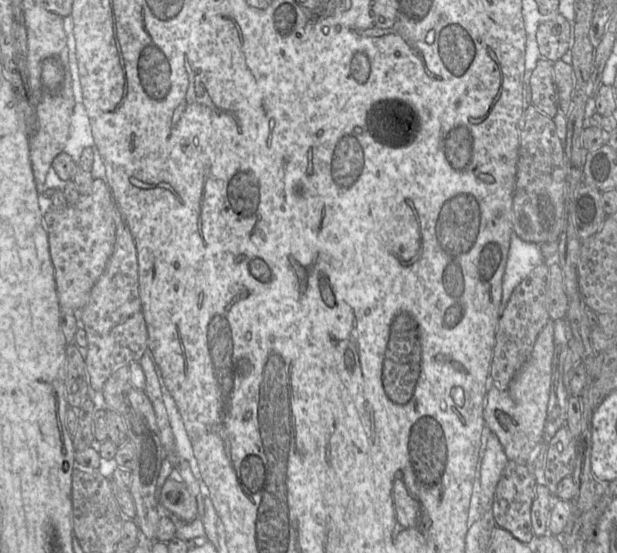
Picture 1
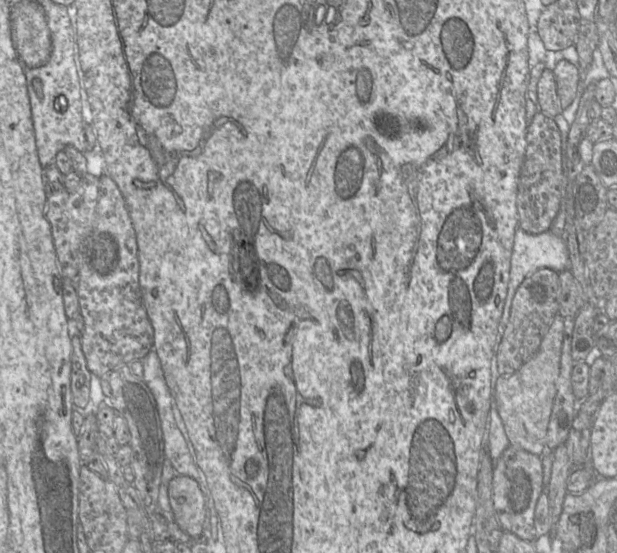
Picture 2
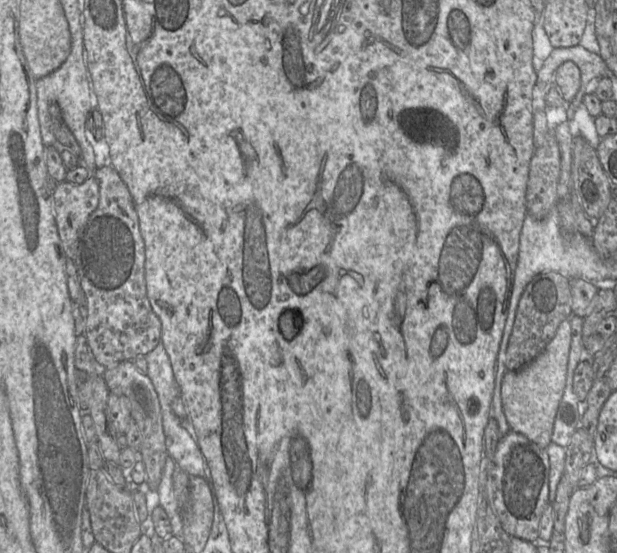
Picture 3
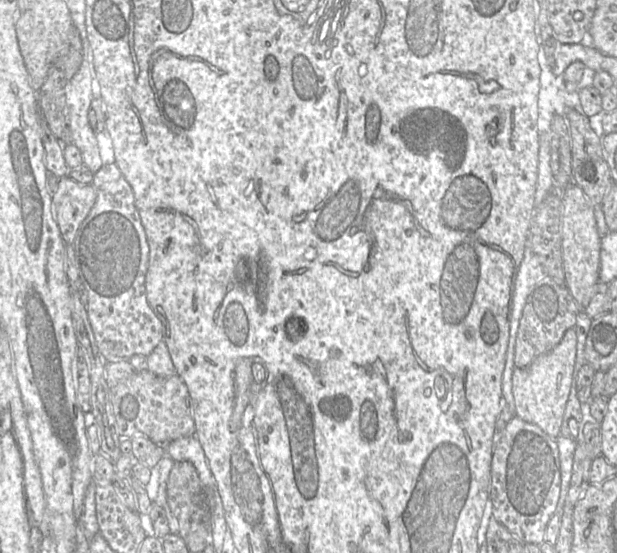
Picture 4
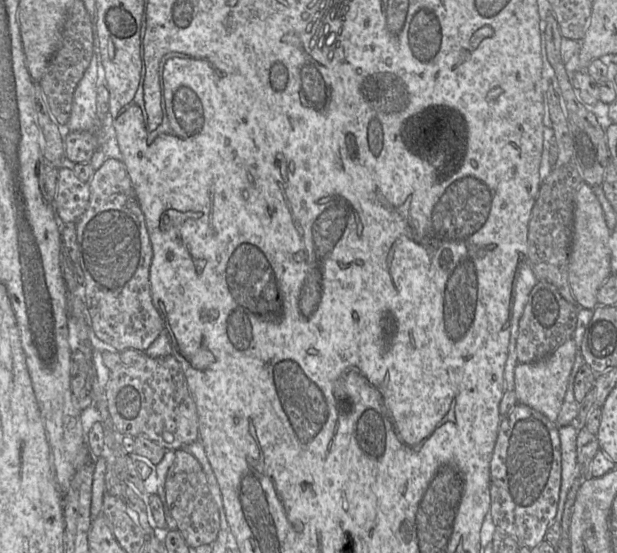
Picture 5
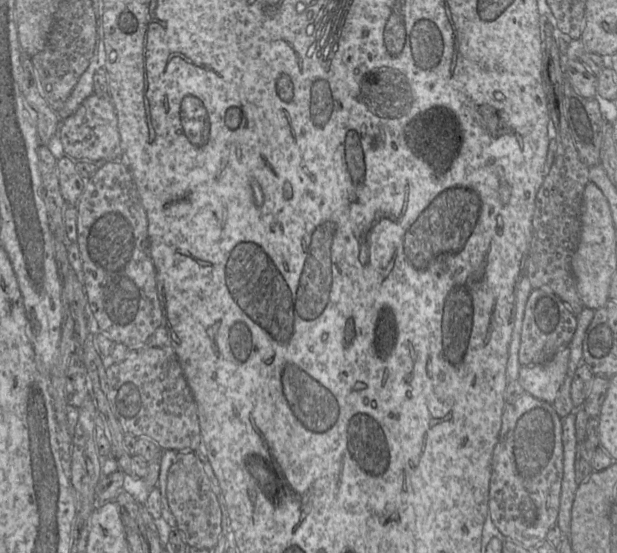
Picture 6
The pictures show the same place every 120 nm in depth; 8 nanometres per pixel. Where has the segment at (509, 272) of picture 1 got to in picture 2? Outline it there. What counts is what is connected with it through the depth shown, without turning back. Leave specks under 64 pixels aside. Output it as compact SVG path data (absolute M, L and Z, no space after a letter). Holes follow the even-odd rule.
M518 226L514 235L514 245L511 255L508 291L504 302L502 316L498 325L498 335L496 341L497 348L502 340L506 325L509 321L512 300L518 287L525 278L532 275L534 272L541 268L548 268L554 270L557 273L566 270L570 271L571 262L565 240L561 237L554 235L550 231L546 231L537 235L532 235L525 232Z

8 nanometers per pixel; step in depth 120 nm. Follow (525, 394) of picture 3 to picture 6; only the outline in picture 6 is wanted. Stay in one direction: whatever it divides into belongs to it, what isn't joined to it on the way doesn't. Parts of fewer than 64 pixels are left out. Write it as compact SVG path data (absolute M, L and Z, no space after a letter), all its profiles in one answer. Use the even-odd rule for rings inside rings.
M565 348L544 364L521 366L517 380L526 393L553 404L564 383L569 358L570 350Z

